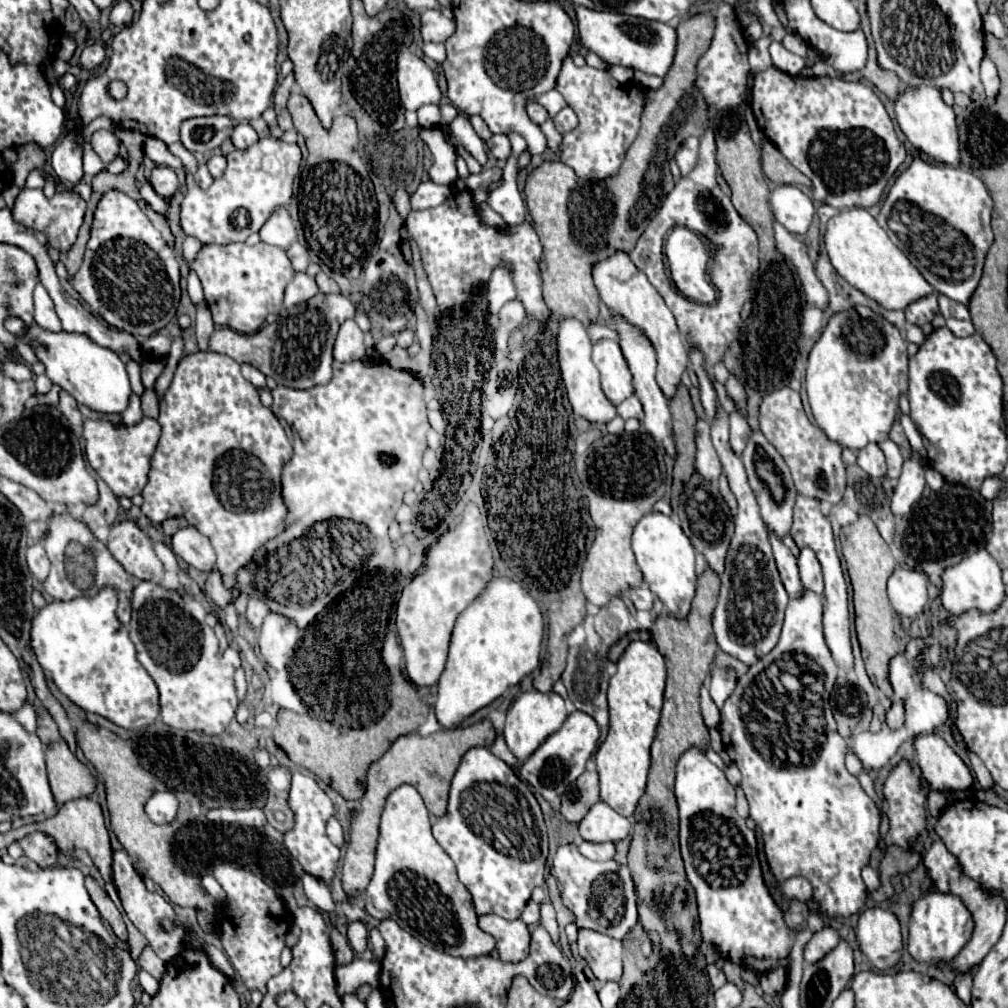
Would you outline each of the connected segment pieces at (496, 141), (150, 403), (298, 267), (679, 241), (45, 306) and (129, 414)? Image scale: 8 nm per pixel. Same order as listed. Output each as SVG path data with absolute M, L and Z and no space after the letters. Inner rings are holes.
M493 135L487 141L487 147L493 153L493 157L499 159L499 161L505 161L511 155L511 143L509 143L507 135Z
M147 389L147 391L145 391L143 413L145 413L147 417L157 417L157 415L159 415L159 397L157 397L155 389Z
M293 243L293 245L287 249L287 255L289 255L295 271L305 271L305 269L309 267L309 263L311 263L307 247L301 245L301 243Z
M675 227L669 233L669 237L665 239L665 257L667 257L669 277L683 297L687 297L695 303L713 303L717 299L715 287L707 275L707 263L711 259L711 253L697 233L693 233L687 227Z
M39 283L35 289L35 323L43 329L43 331L61 331L61 321L57 319L55 313L55 305L47 293L47 289Z
M131 395L129 407L127 407L127 411L125 411L121 417L123 417L123 425L137 425L137 423L143 419L143 413L141 413L141 401L139 401L137 395Z

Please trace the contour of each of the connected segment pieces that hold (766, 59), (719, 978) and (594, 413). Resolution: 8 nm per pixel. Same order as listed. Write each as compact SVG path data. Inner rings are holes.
M763 35L761 39L753 41L751 43L751 49L749 49L749 65L751 65L751 71L757 73L757 71L765 71L771 67L771 57L769 57L769 43L773 41L771 35Z
M709 965L709 967L707 967L707 971L709 971L709 979L711 979L711 985L713 985L713 989L719 989L719 987L723 987L723 985L727 983L727 979L725 979L725 973L723 973L719 967L715 967L715 965Z
M577 319L561 321L559 335L557 335L557 349L559 349L561 373L563 373L563 381L567 387L567 395L569 395L573 413L585 417L591 423L609 423L617 415L617 409L613 403L609 403L609 399L601 391L599 371L591 361L591 347L593 347L593 343L591 343L585 327Z

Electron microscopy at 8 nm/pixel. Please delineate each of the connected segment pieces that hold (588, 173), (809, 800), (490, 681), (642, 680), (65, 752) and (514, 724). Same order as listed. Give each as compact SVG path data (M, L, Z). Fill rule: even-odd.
M571 57L563 61L557 77L557 91L565 97L569 107L577 111L579 125L565 135L563 141L563 163L569 165L581 179L607 179L613 177L631 143L636 139L641 125L645 91L634 81L619 85L607 69L599 71L589 65L577 67ZM603 111L603 121L601 121ZM607 113L607 115L605 115Z
M805 589L803 595L799 599L791 599L787 609L785 609L785 621L783 621L783 629L781 629L781 637L779 637L779 643L775 645L775 649L765 655L763 659L759 659L755 665L749 667L749 671L745 675L739 677L739 683L735 687L735 691L729 695L729 699L723 703L723 709L721 709L721 725L719 725L719 731L721 731L721 737L723 737L723 745L725 745L725 751L729 753L731 761L737 765L737 769L741 771L743 775L743 781L741 781L741 787L745 791L745 797L749 801L749 809L751 809L751 819L755 821L755 825L761 829L763 833L763 847L765 847L765 857L767 857L767 863L771 867L771 873L775 875L777 883L783 885L789 877L805 877L811 881L813 885L813 897L811 901L815 901L819 907L819 911L825 915L825 917L851 917L853 913L857 913L865 901L867 901L867 887L861 879L861 869L869 863L869 857L871 857L871 851L877 847L877 841L879 841L879 821L881 821L881 815L879 815L879 809L875 807L875 803L869 799L869 795L861 789L859 785L859 779L853 777L847 767L845 767L845 749L847 749L847 741L837 733L837 727L835 727L835 719L833 719L833 713L831 713L831 707L829 707L829 695L831 695L831 689L835 685L835 679L837 679L837 663L835 659L831 657L831 651L825 643L825 637L823 637L823 625L821 625L821 617L823 615L823 607L821 607L821 599Z
M493 577L483 593L457 617L451 635L447 667L439 679L435 717L445 729L461 725L469 715L487 707L505 689L517 685L539 665L543 615L525 587L509 577Z
M633 641L617 661L617 673L609 679L607 699L611 723L607 739L595 753L595 761L601 779L601 799L625 817L633 817L637 801L645 791L651 761L649 747L661 717L665 675L665 659L657 647L645 641Z
M65 741L51 743L45 751L45 761L51 791L59 807L71 799L89 797L97 789L91 769L69 751Z
M535 689L525 691L515 699L511 709L507 711L507 721L505 721L505 731L503 731L505 741L509 749L513 751L513 755L519 761L525 761L549 735L553 735L563 725L565 719L567 719L567 709L565 709L563 697L559 697L553 691L549 693L541 693Z

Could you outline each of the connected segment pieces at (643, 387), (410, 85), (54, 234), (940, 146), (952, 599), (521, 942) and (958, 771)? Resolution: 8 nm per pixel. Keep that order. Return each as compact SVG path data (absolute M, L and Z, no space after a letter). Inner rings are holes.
M613 317L611 323L609 323L609 327L619 333L621 351L623 351L627 363L629 363L631 373L633 373L635 395L639 397L639 401L641 401L641 405L643 405L643 411L645 411L645 419L643 419L645 431L647 431L661 447L665 447L665 451L667 451L667 455L669 455L671 459L675 459L675 443L673 443L673 427L671 427L669 403L667 403L663 391L659 389L659 385L657 385L657 381L655 381L655 369L657 369L655 351L653 351L649 339L647 339L637 327L633 327L631 323L627 323L623 317Z
M399 51L397 83L401 103L407 111L417 111L425 103L439 105L443 97L433 71L425 65L423 59L419 59L410 51Z
M21 189L11 213L19 225L43 233L47 237L47 245L51 249L55 249L59 253L67 253L69 247L73 247L73 243L77 239L77 231L83 223L85 209L87 209L85 199L81 199L71 189L65 189L65 193L55 193L51 199L47 199L41 189Z
M921 85L917 89L903 87L899 89L899 97L895 101L895 113L897 113L897 123L907 141L927 153L931 159L951 165L951 167L961 167L961 151L959 151L959 135L957 135L957 123L955 123L955 113L951 107L947 107L941 99L941 91L935 87Z
M979 549L977 553L965 557L961 563L947 567L943 573L941 601L951 615L963 615L969 609L979 609L985 613L997 611L997 607L1001 607L1001 603L1005 601L1005 595L1007 593L1001 581L1001 569L985 549Z
M481 915L479 927L485 933L495 937L499 957L503 961L517 963L517 961L523 961L529 955L531 933L529 933L529 927L521 919L507 921L499 915Z
M937 733L919 735L915 739L917 763L923 777L929 781L931 789L947 793L969 789L973 785L973 775L961 757L945 743Z

